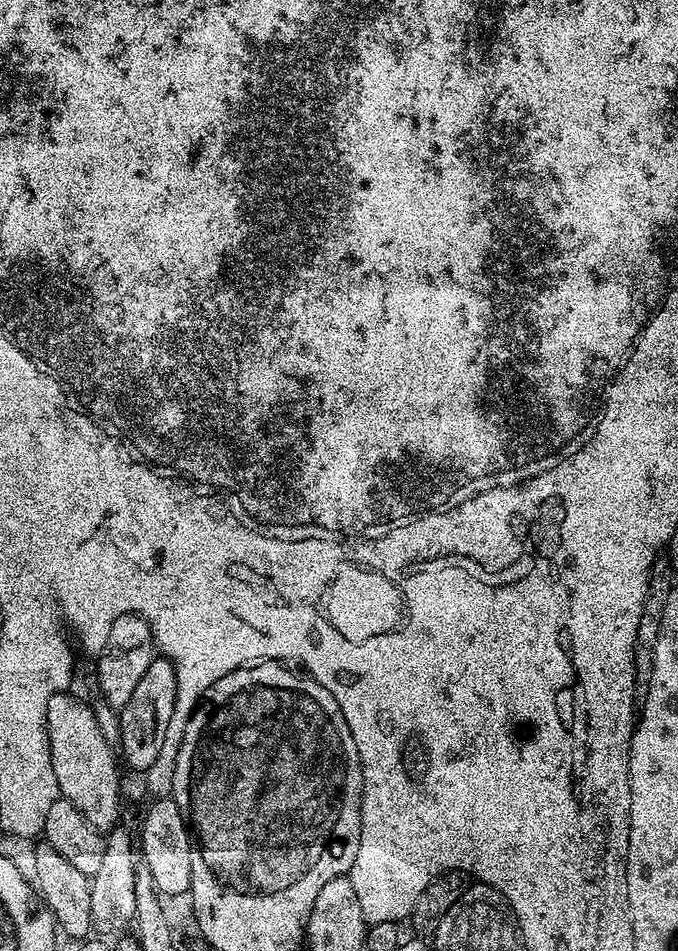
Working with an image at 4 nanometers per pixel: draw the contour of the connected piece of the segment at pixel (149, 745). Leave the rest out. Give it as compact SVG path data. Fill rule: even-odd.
M153 658L146 674L138 681L130 702L119 709L120 714L120 742L119 755L140 774L147 773L150 766L154 766L154 758L158 758L158 750L162 750L162 738L166 734L166 726L170 722L170 714L174 714L174 702L176 701L176 671L168 660Z

